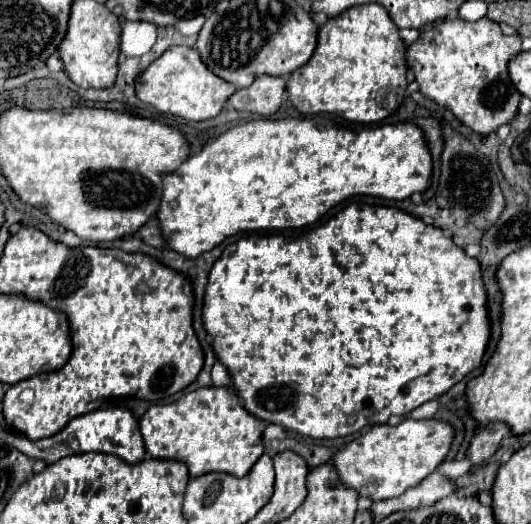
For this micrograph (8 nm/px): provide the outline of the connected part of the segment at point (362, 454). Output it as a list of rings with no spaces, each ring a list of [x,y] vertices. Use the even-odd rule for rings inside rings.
[[[403,419],[397,425],[373,425],[365,435],[353,439],[333,457],[341,481],[371,501],[391,499],[417,487],[447,457],[455,429],[441,419]]]

